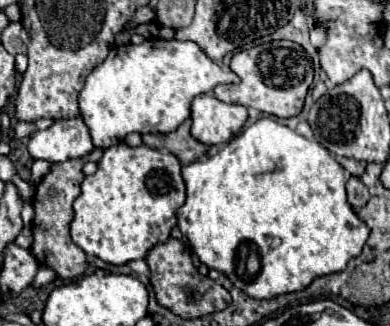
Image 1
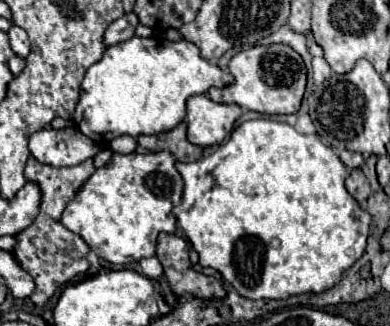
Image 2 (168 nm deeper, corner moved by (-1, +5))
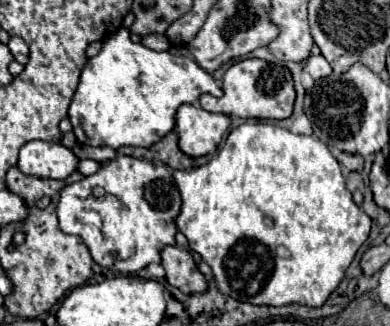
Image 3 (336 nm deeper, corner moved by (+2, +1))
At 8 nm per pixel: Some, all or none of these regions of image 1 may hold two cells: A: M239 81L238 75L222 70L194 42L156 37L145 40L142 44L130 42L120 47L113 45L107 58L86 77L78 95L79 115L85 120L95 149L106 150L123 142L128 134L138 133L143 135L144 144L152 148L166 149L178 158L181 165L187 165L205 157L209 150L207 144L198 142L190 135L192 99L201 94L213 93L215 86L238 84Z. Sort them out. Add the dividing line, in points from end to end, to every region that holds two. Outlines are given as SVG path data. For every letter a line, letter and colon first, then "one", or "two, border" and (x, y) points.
A: two, border (189, 118), (172, 131), (165, 133), (147, 132), (143, 135)

